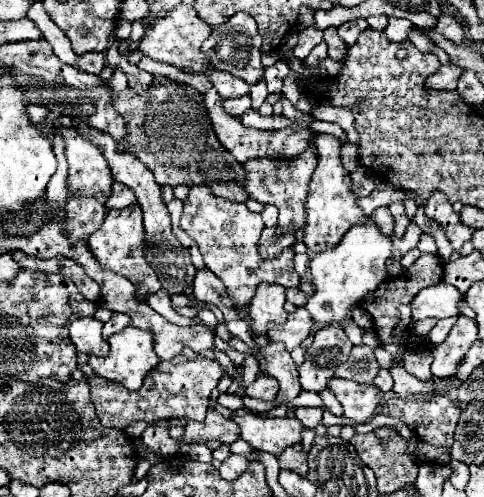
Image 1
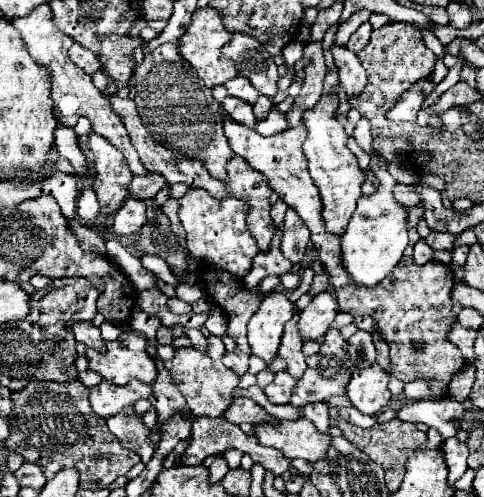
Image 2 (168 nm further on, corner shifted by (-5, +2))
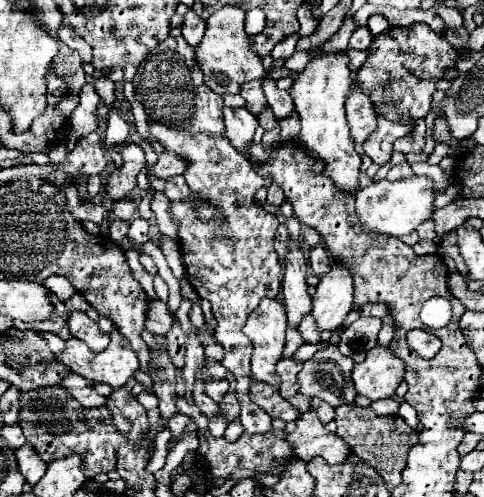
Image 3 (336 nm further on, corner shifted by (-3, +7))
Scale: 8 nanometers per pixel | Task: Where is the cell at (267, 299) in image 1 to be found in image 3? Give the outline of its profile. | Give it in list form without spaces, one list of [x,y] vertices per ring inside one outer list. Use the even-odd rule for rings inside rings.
[[[263,299],[247,319],[243,331],[251,339],[255,349],[251,359],[251,377],[255,381],[279,385],[275,365],[283,357],[285,329],[287,329],[287,315],[283,303],[277,299],[275,301]]]

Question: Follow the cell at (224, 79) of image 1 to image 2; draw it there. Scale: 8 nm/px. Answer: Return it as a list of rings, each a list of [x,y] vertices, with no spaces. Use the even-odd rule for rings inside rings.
[[[243,76],[231,78],[229,82],[225,82],[225,88],[227,88],[227,94],[229,94],[229,96],[243,98],[243,100],[249,102],[249,104],[257,102],[257,98],[259,98],[259,92],[257,92],[257,90],[251,86],[251,82],[249,82],[247,78],[243,78]]]

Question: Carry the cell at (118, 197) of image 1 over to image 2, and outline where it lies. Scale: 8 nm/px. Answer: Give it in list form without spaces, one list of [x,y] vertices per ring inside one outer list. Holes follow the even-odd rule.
[[[149,174],[145,178],[133,178],[129,184],[129,196],[139,200],[151,200],[167,182],[159,174]]]

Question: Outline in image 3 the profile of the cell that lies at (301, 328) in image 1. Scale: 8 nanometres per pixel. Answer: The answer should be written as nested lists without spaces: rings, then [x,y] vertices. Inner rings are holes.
[[[333,263],[317,285],[313,311],[319,329],[337,329],[353,309],[353,277],[341,263]]]

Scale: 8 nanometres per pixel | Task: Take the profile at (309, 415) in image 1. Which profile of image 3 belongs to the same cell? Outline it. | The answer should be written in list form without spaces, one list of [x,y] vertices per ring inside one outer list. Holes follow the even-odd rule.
[[[313,399],[313,401],[311,401],[311,409],[315,409],[315,411],[317,411],[317,415],[319,415],[321,423],[329,423],[329,421],[333,421],[333,419],[335,419],[335,409],[333,409],[333,407],[329,407],[325,401]]]

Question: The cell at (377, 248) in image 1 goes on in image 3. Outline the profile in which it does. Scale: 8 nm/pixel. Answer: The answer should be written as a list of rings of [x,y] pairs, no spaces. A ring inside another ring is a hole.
[[[411,175],[399,181],[379,181],[357,191],[357,213],[363,229],[377,231],[391,237],[403,237],[429,221],[435,213],[435,183],[425,175]]]

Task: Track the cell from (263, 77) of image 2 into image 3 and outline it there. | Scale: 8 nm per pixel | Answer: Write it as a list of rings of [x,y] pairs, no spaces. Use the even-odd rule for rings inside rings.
[[[263,79],[263,91],[265,91],[265,97],[269,101],[271,111],[279,119],[285,119],[285,117],[289,117],[293,113],[293,101],[291,101],[289,91],[281,91],[275,85],[275,81],[271,81],[271,79]]]

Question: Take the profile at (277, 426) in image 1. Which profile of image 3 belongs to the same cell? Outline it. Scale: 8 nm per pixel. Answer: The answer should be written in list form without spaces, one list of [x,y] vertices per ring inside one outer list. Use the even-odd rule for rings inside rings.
[[[313,409],[297,419],[297,427],[291,433],[291,443],[295,445],[297,457],[305,463],[315,457],[321,457],[329,465],[341,465],[353,453],[351,447],[339,435],[325,431]]]

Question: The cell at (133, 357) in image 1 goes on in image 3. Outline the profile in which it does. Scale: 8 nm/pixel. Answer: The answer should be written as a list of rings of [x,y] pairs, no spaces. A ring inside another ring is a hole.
[[[119,331],[111,333],[111,343],[101,353],[89,351],[85,343],[81,343],[79,339],[71,337],[71,339],[65,341],[65,349],[61,353],[57,353],[55,359],[59,363],[63,363],[65,367],[69,367],[73,373],[79,373],[81,377],[85,377],[87,381],[91,381],[91,383],[107,383],[113,389],[123,387],[127,383],[127,379],[133,377],[139,371],[139,361],[135,357],[135,351],[131,349],[131,345],[127,345],[127,339]]]

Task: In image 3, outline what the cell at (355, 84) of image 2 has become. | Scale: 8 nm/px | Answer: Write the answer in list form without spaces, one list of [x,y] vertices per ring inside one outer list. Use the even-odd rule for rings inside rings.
[[[353,83],[345,107],[347,107],[347,123],[351,127],[351,135],[355,139],[359,155],[363,155],[363,147],[361,145],[375,131],[375,125],[377,125],[377,117],[375,117],[373,105],[371,105],[369,97],[359,89],[359,85]]]

